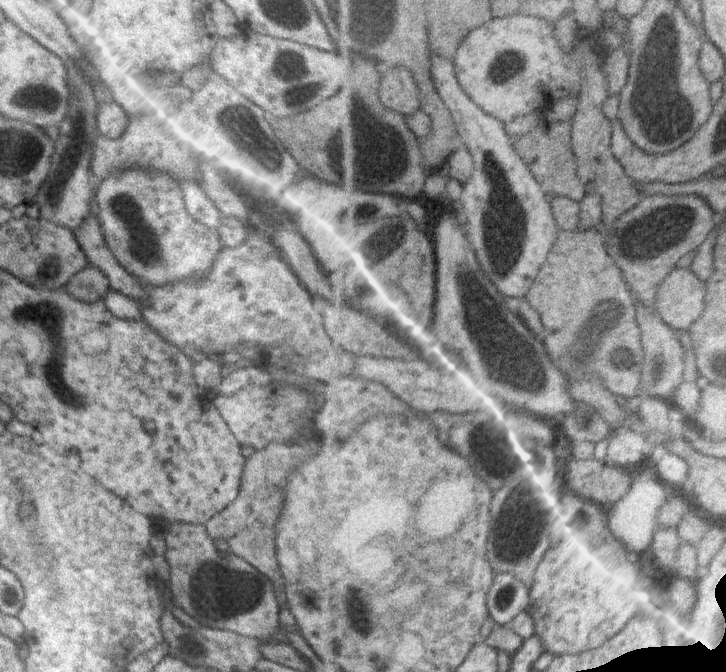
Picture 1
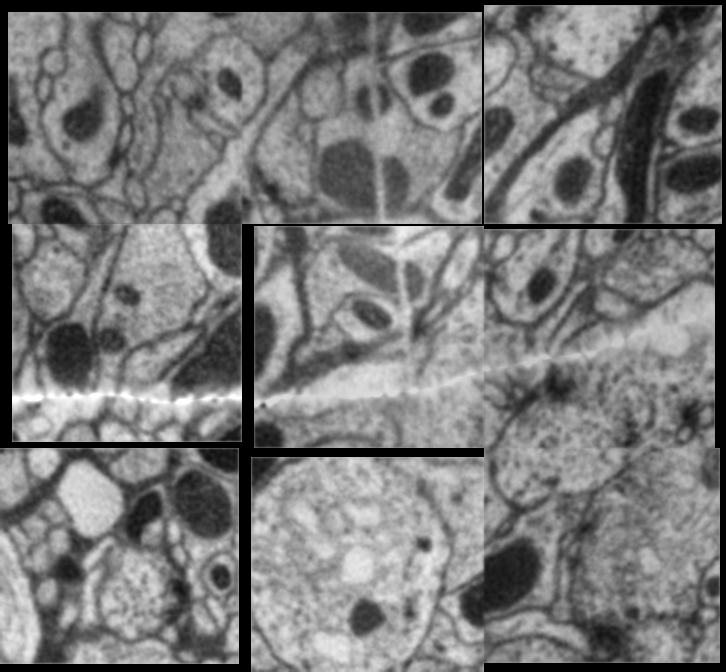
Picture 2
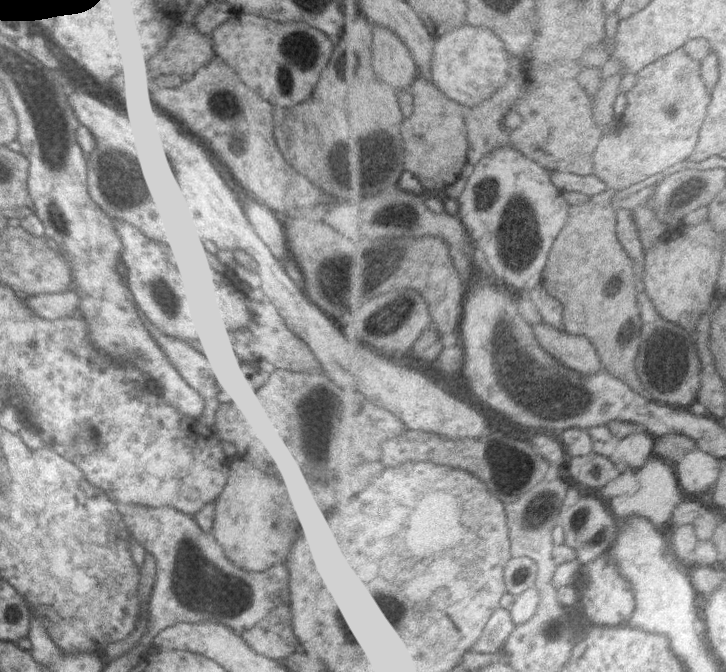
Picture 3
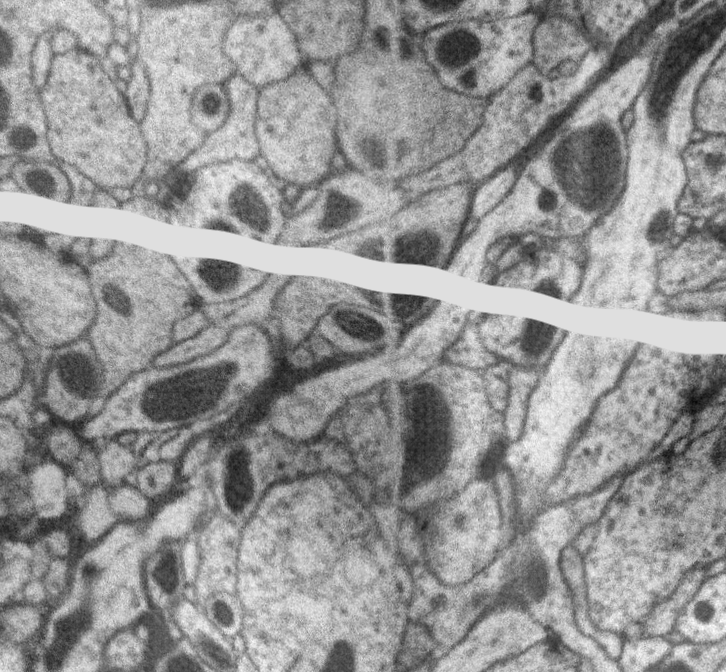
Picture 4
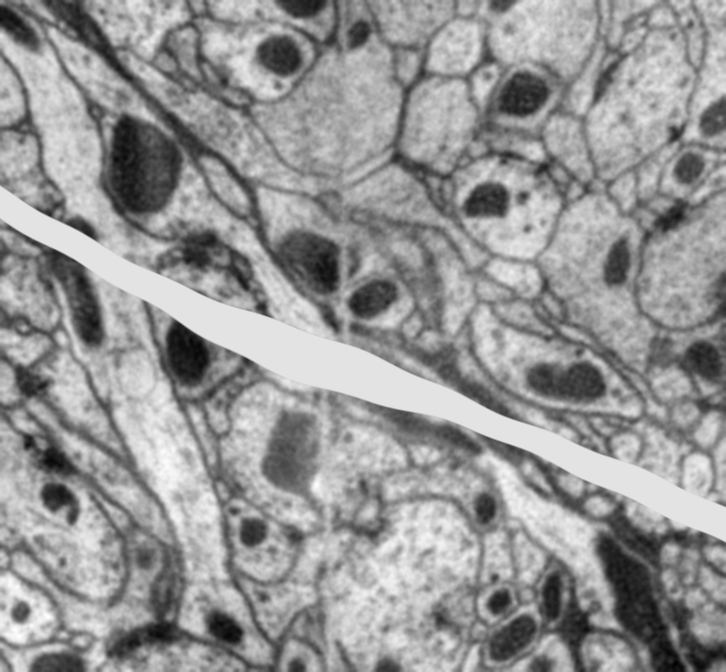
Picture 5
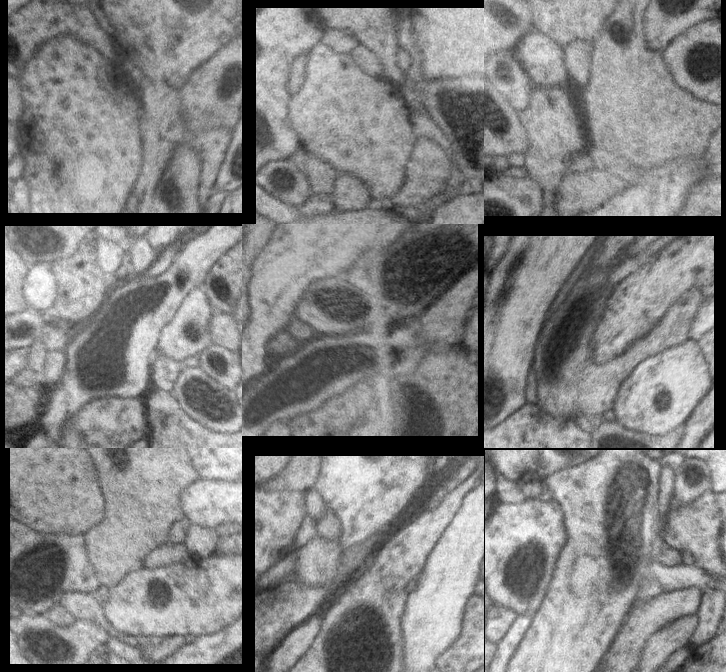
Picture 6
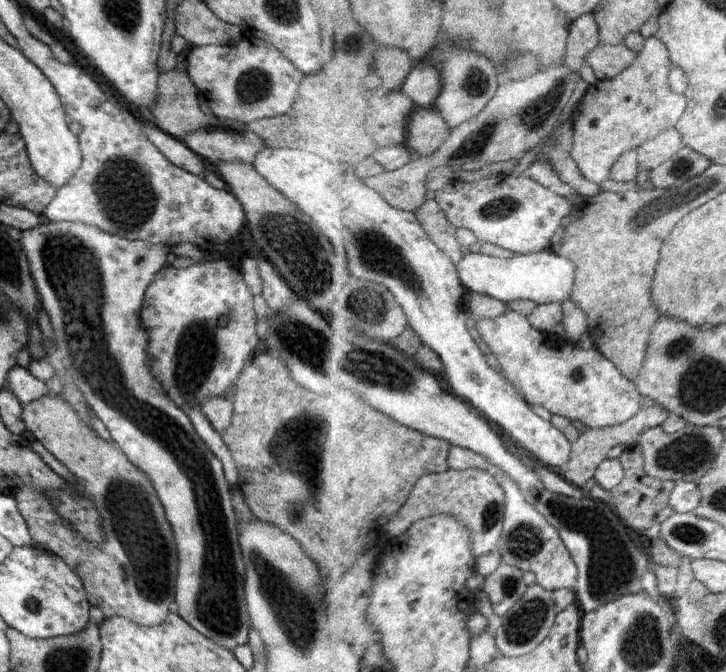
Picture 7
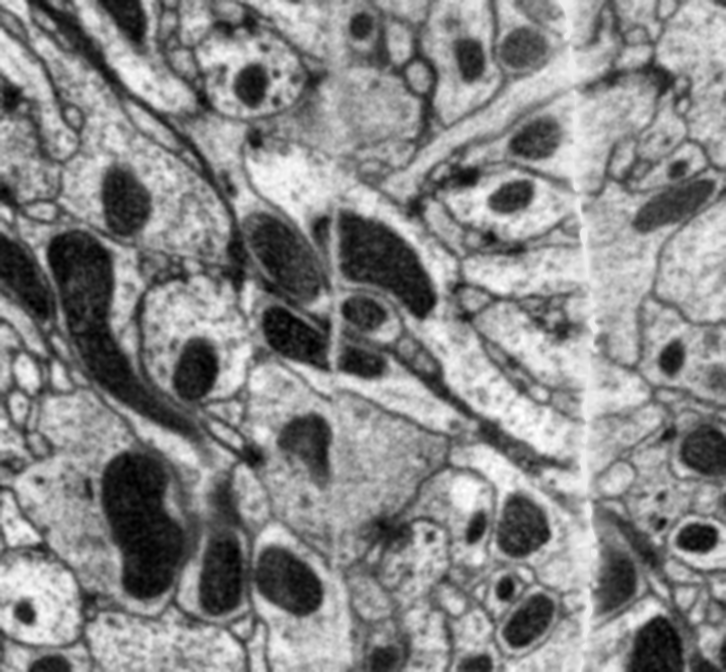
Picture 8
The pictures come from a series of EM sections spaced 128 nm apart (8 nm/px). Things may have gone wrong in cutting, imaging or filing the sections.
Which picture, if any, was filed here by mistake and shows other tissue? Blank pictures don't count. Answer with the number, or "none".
none

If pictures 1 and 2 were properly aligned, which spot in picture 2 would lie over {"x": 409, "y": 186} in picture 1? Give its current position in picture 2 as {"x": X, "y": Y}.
{"x": 315, "y": 208}

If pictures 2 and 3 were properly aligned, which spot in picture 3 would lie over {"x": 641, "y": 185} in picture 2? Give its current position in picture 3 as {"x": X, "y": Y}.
{"x": 50, "y": 179}

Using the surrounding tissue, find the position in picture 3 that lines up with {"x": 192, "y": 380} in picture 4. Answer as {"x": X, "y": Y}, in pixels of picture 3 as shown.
{"x": 553, "y": 381}

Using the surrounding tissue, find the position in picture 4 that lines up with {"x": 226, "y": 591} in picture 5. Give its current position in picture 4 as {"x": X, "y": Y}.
{"x": 494, "y": 597}

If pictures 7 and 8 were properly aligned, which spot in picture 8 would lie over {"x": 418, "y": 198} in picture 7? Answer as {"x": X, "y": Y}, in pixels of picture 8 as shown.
{"x": 420, "y": 198}

